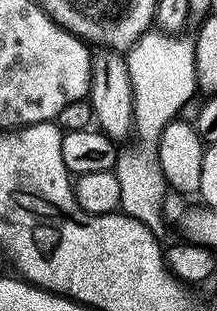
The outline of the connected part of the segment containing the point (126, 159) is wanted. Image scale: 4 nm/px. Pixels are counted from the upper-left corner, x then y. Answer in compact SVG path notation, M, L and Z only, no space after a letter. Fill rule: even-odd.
M151 29L141 35L125 52L128 73L131 77L131 89L134 94L134 123L133 134L138 135L138 144L121 152L118 157L116 174L120 181L120 207L127 215L140 221L151 231L161 232L162 227L162 198L168 192L168 184L162 176L162 166L158 164L158 142L169 123L183 114L186 102L198 91L196 81L196 65L194 64L194 45L189 38L178 33L167 33Z

